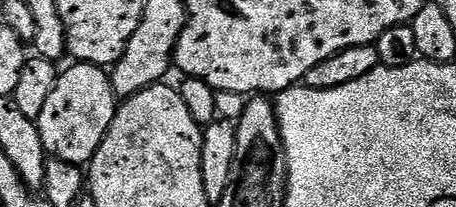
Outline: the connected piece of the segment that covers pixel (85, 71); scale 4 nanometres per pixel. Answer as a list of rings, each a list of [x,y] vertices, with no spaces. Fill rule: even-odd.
[[[71,64],[71,69],[63,68],[58,75],[56,87],[52,87],[52,95],[48,95],[48,103],[44,103],[44,111],[38,116],[40,139],[44,143],[50,157],[59,157],[73,165],[89,166],[90,160],[96,155],[104,135],[114,118],[116,98],[110,85],[110,73],[97,65]]]

